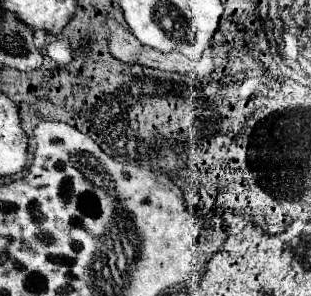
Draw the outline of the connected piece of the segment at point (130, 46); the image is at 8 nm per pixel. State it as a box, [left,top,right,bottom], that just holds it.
[107,20,143,64]

